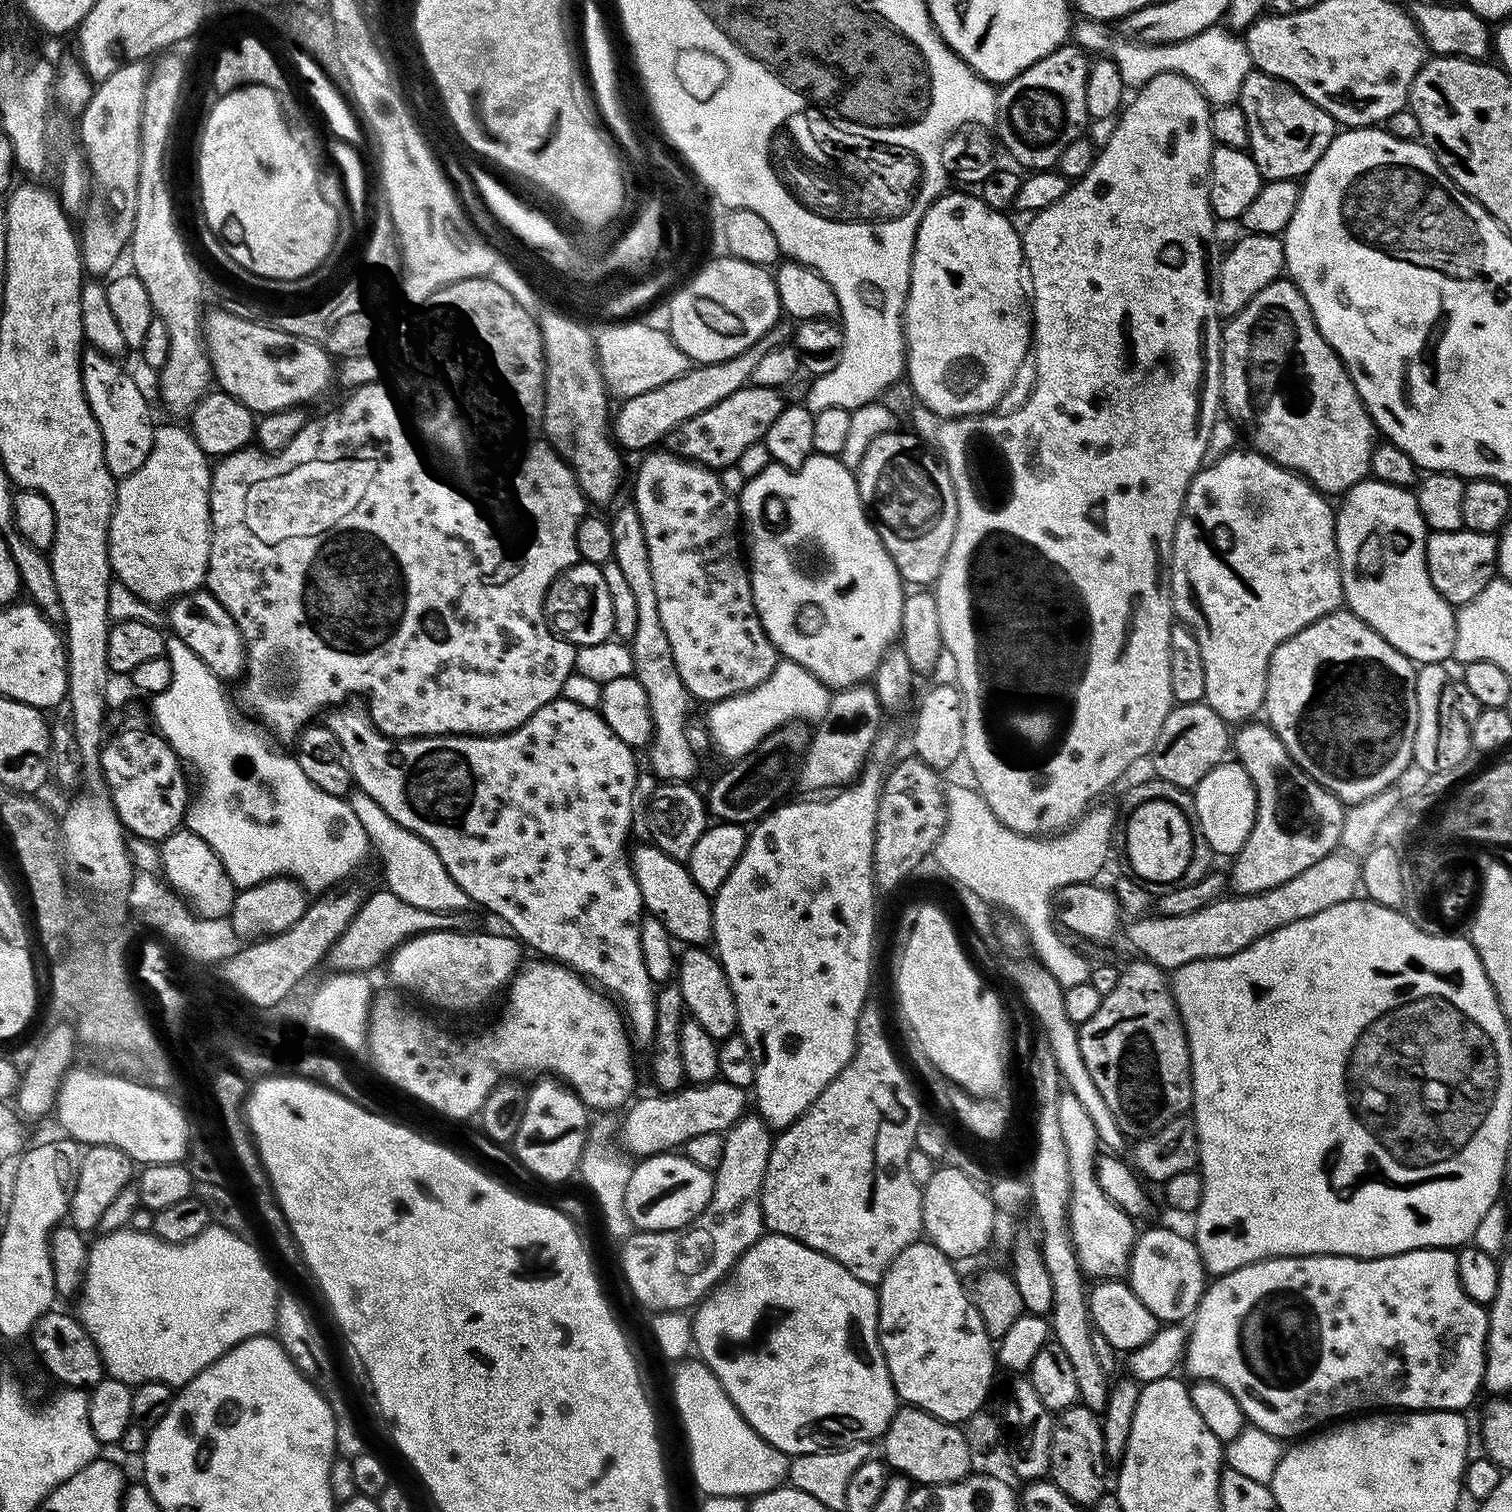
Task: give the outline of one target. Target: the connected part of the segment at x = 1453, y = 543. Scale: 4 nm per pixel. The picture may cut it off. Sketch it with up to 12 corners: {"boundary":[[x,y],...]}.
{"boundary":[[1429,531],[1426,566],[1447,604],[1497,579],[1490,532]]}

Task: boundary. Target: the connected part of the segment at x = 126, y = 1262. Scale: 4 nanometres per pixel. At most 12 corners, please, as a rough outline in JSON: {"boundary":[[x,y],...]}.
{"boundary":[[239,1232],[88,1246],[78,1319],[113,1380],[179,1390],[276,1327]]}

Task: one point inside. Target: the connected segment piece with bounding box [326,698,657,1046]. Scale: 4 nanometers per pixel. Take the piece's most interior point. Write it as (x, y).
(534, 825)

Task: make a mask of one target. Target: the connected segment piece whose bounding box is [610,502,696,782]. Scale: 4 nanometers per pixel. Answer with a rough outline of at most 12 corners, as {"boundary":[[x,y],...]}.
{"boundary":[[610,516],[612,559],[638,602],[630,647],[652,710],[650,771],[688,782],[694,701],[658,618],[642,518]]}

